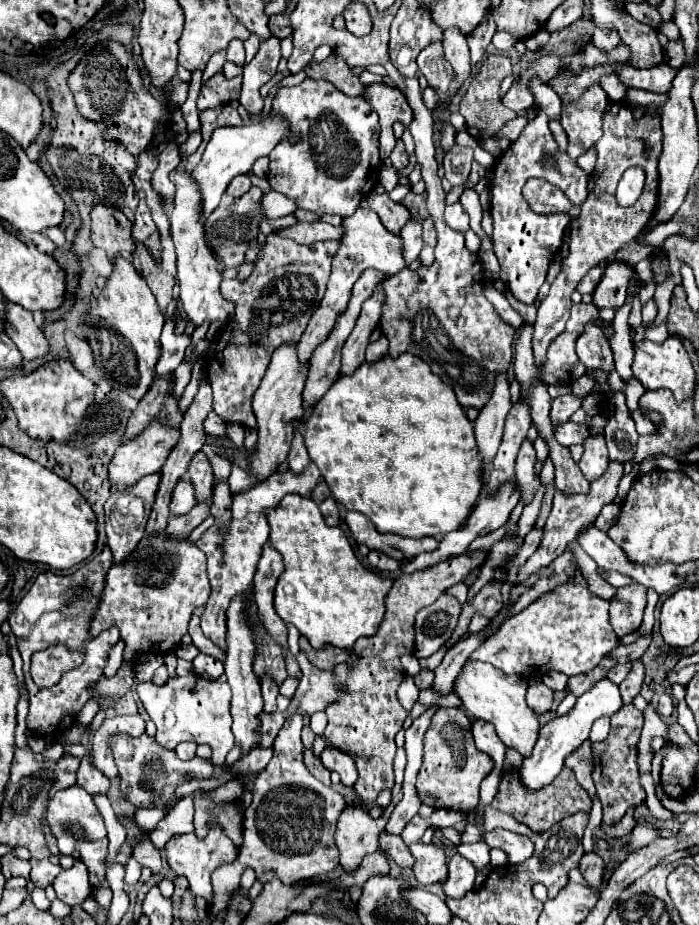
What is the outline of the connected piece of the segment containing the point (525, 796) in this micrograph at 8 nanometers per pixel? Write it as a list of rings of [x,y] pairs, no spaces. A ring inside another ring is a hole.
[[[564,767],[562,773],[556,777],[556,781],[552,781],[552,785],[546,785],[544,789],[536,789],[536,791],[526,791],[524,785],[520,785],[518,769],[508,769],[502,773],[500,789],[492,801],[492,807],[496,811],[512,815],[520,823],[526,823],[534,833],[540,833],[540,831],[550,829],[554,823],[558,823],[560,819],[564,819],[572,813],[590,811],[592,801],[590,801],[590,795],[586,793],[586,789],[576,781],[574,771],[570,767]]]

